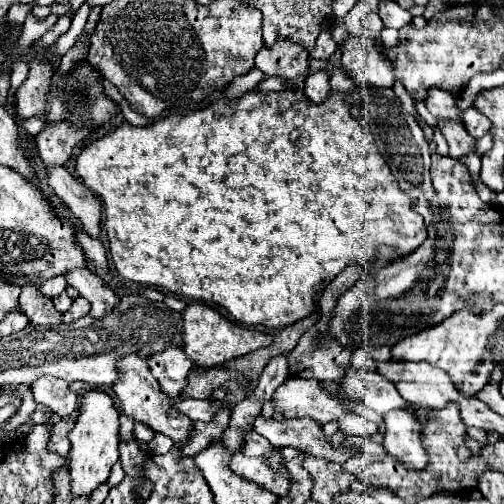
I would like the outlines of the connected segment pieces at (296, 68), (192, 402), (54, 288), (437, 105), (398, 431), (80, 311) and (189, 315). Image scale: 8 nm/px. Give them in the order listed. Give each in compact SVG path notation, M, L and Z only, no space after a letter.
M281 39L273 47L263 47L255 57L255 67L265 75L279 75L293 81L295 89L303 87L309 75L309 51L289 39Z
M171 399L171 407L179 413L185 413L191 421L211 421L215 411L221 407L221 403L213 405L211 401L199 401L199 399Z
M55 277L55 279L49 279L49 281L41 283L39 293L41 293L41 295L45 295L45 297L49 297L49 299L53 299L53 297L61 295L61 293L65 291L65 287L67 287L65 279L63 279L63 277Z
M431 89L431 91L429 91L429 97L425 99L425 103L427 103L427 109L429 109L435 117L461 121L461 113L463 113L463 111L457 107L455 95L451 95L451 93L447 93L447 91L441 91L441 89Z
M395 409L383 415L385 423L385 449L407 469L421 471L427 465L427 453L421 447L421 423L413 417L413 409Z
M77 297L73 301L73 305L63 313L63 321L65 323L71 323L71 321L83 317L85 313L89 313L89 301L85 301L85 297Z
M189 303L183 311L183 329L185 329L185 353L187 357L193 361L193 365L201 367L201 369L209 369L209 367L217 367L223 365L235 357L247 355L259 347L265 347L273 341L271 335L257 331L257 329L247 329L243 325L237 325L233 321L229 321L227 317L223 317L219 311L215 311L213 307L205 305L205 303Z

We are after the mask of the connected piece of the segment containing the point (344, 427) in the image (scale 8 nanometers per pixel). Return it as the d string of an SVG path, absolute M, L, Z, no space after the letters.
M355 413L341 417L339 419L339 429L345 437L355 437L355 435L357 437L367 437L367 435L371 437L371 435L377 433L377 427L371 421L367 421L365 417L359 417Z

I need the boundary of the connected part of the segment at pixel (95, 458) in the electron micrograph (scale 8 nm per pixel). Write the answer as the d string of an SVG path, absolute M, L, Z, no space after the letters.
M91 389L83 395L79 405L79 417L75 421L73 431L69 433L71 453L71 493L73 495L89 495L97 485L107 481L113 463L119 459L119 409L115 407L115 399L101 391Z

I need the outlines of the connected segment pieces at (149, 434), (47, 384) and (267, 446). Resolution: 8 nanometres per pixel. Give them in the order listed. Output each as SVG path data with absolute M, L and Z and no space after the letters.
M135 423L135 429L133 429L133 435L137 437L137 441L143 441L143 443L149 443L155 435L153 429L149 429L147 425L141 425L141 423Z
M41 377L31 385L31 389L35 401L47 405L53 413L61 417L69 417L75 411L77 395L69 389L67 381L61 381L57 377Z
M249 431L245 433L245 449L241 449L241 453L245 453L247 457L261 457L265 453L269 453L273 449L273 445L261 437L257 431Z

